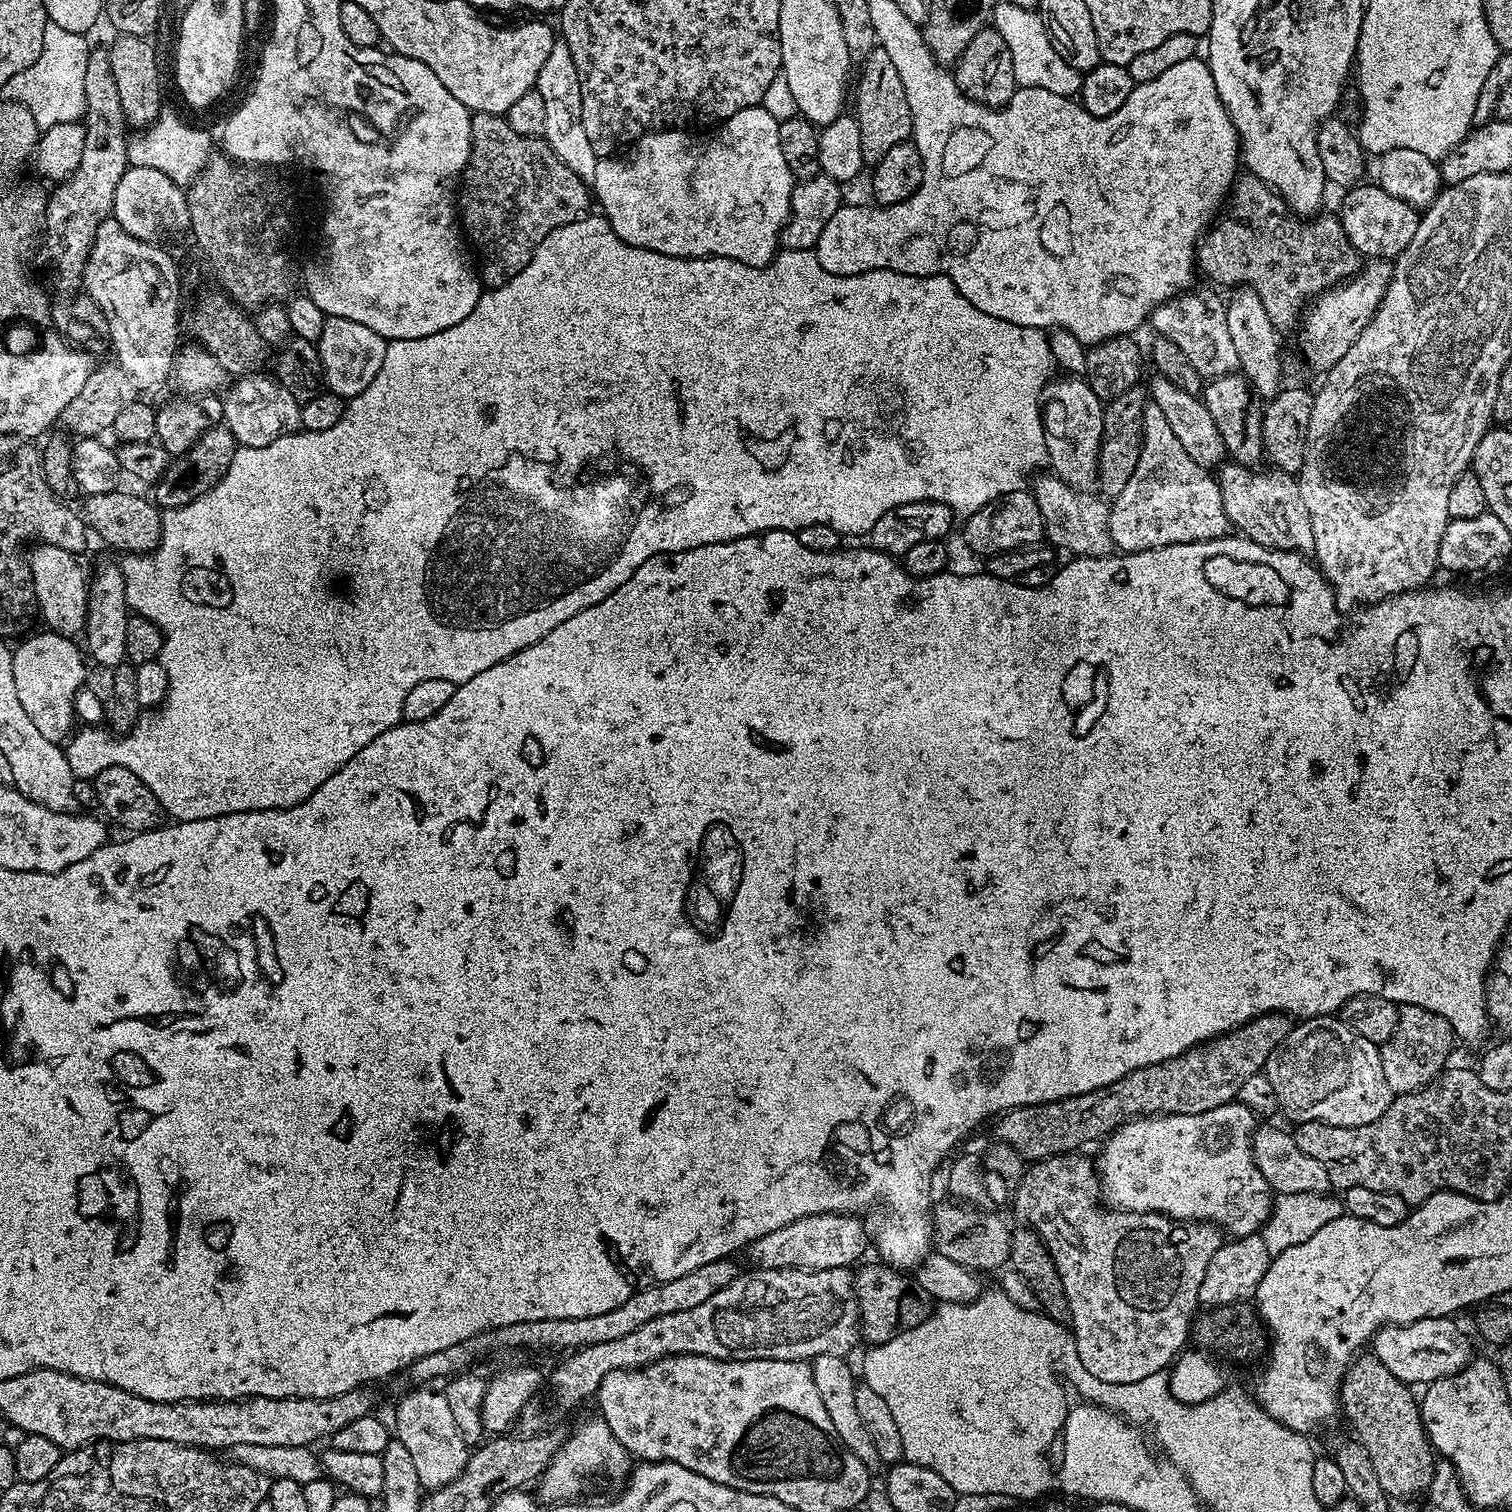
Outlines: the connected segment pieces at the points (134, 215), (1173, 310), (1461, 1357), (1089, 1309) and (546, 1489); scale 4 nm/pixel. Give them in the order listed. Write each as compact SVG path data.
M130 166L124 172L115 190L112 211L113 219L128 234L148 243L161 243L166 236L185 233L191 227L187 193L181 185L153 167Z
M1197 287L1185 290L1171 300L1158 305L1152 311L1150 328L1156 336L1168 336L1174 346L1182 349L1182 354L1198 370L1201 378L1231 376L1239 369L1238 353L1234 350L1234 341L1230 338L1230 330L1226 327L1227 303L1219 300L1208 288Z
M1435 1316L1409 1324L1388 1324L1376 1331L1374 1355L1394 1378L1409 1386L1431 1386L1436 1380L1455 1378L1473 1356L1471 1342L1454 1321L1447 1316Z
M1069 1154L1066 1156L1051 1156L1048 1160L1037 1160L1025 1171L1015 1195L1010 1200L1010 1207L1016 1211L1017 1221L1023 1222L1033 1232L1044 1239L1050 1258L1058 1270L1058 1278L1062 1278L1062 1290L1066 1290L1068 1303L1068 1320L1070 1331L1076 1340L1078 1358L1082 1366L1094 1378L1111 1384L1129 1384L1147 1378L1149 1374L1164 1372L1175 1361L1181 1352L1185 1351L1190 1340L1190 1325L1194 1319L1192 1307L1198 1304L1198 1286L1202 1286L1202 1277L1206 1274L1206 1266L1210 1266L1210 1258L1219 1250L1222 1243L1221 1229L1207 1222L1177 1222L1160 1216L1156 1212L1122 1212L1113 1210L1102 1203L1102 1189L1098 1168L1084 1157L1084 1154Z
M602 1418L596 1420L584 1420L573 1432L565 1435L564 1443L554 1454L550 1466L540 1475L538 1487L540 1487L539 1499L545 1500L548 1506L572 1502L584 1488L584 1476L592 1476L595 1472L605 1472L614 1479L623 1481L630 1472L630 1457L627 1450L614 1438L610 1426Z

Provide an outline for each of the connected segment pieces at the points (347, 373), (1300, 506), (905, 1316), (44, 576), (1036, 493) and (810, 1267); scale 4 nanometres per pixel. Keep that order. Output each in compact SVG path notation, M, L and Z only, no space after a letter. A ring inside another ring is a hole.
M329 316L325 319L323 332L316 345L323 364L325 387L336 396L349 400L374 382L378 371L382 370L389 343L380 334L358 322Z
M1235 462L1225 463L1219 469L1222 506L1228 515L1229 525L1263 548L1277 548L1279 552L1311 553L1316 546L1314 526L1310 526L1310 510L1306 510L1299 479L1291 472L1256 471L1260 470Z
M883 1262L875 1263L861 1263L854 1272L856 1301L860 1307L860 1331L869 1345L890 1342L890 1338L898 1333L918 1326L920 1318L926 1312L924 1304L934 1304L932 1296L926 1294L926 1290L922 1290L922 1286L909 1277L908 1281L903 1271L891 1268Z
M52 548L52 564L44 564L44 556L40 552L31 553L32 581L39 615L49 624L55 635L65 638L79 637L84 630L84 622L88 617L89 577L84 577L84 568L75 551L70 548Z
M1055 474L1039 475L1032 493L1042 512L1045 539L1055 548L1066 550L1073 557L1104 557L1115 549L1109 533L1108 514L1111 505L1101 497L1094 498L1089 491L1074 489Z
M823 1212L821 1216L798 1218L790 1222L790 1226L770 1230L770 1234L758 1238L755 1244L749 1244L746 1249L748 1260L752 1263L749 1265L757 1269L803 1268L806 1272L851 1269L861 1259L859 1256L870 1248L870 1232L860 1225L860 1219L859 1215L843 1212Z

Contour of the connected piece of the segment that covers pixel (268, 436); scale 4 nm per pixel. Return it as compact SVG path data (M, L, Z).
M259 374L233 379L223 393L224 424L234 434L239 447L270 446L278 438L301 431L301 405L294 394L277 384L275 379L268 377L267 380L266 377L267 375Z

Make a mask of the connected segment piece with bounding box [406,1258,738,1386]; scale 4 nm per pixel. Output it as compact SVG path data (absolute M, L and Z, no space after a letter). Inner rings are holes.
M732 1258L706 1262L706 1266L698 1266L698 1270L690 1270L690 1274L682 1274L682 1278L670 1278L670 1282L655 1284L649 1288L638 1290L622 1302L622 1306L614 1306L614 1310L606 1310L606 1314L590 1314L590 1318L554 1318L538 1322L514 1322L514 1326L498 1326L489 1332L480 1332L474 1338L466 1338L466 1342L458 1342L454 1346L446 1346L446 1350L438 1350L435 1354L426 1354L418 1358L406 1369L406 1376L413 1380L413 1385L428 1386L439 1376L451 1378L461 1370L467 1369L471 1360L479 1356L488 1356L491 1352L512 1352L515 1348L525 1348L528 1352L562 1352L599 1346L601 1342L614 1342L630 1334L630 1330L638 1330L645 1322L651 1322L662 1314L678 1314L678 1310L694 1310L694 1306L702 1306L706 1298L714 1298L718 1290L730 1286L738 1275L737 1261Z

